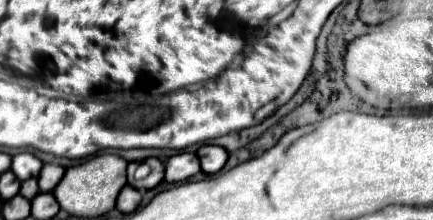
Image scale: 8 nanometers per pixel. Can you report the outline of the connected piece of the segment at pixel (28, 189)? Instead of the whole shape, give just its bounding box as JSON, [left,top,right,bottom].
[20,177,38,199]

